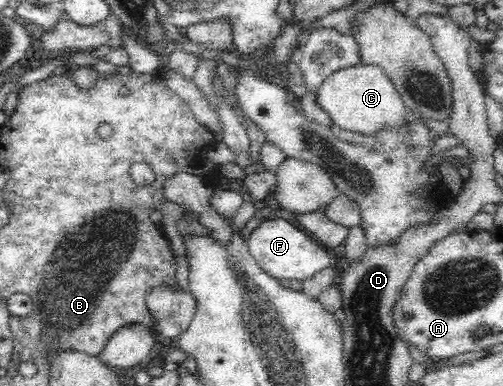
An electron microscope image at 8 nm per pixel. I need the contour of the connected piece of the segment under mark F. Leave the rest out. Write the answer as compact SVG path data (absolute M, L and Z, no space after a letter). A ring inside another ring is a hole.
M263 219L247 238L247 247L258 267L277 281L305 281L320 270L330 267L332 257L317 241L312 241L301 229L285 219Z

